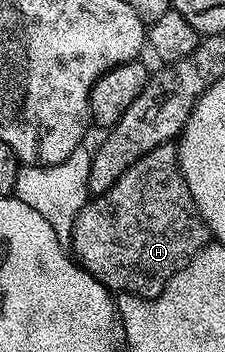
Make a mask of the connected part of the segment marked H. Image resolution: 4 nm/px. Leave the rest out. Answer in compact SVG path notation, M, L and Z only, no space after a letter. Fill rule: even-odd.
M169 143L142 155L105 193L83 205L76 217L71 252L109 291L156 297L167 287L168 280L209 244L208 224L196 212L180 173L176 150L177 146Z

